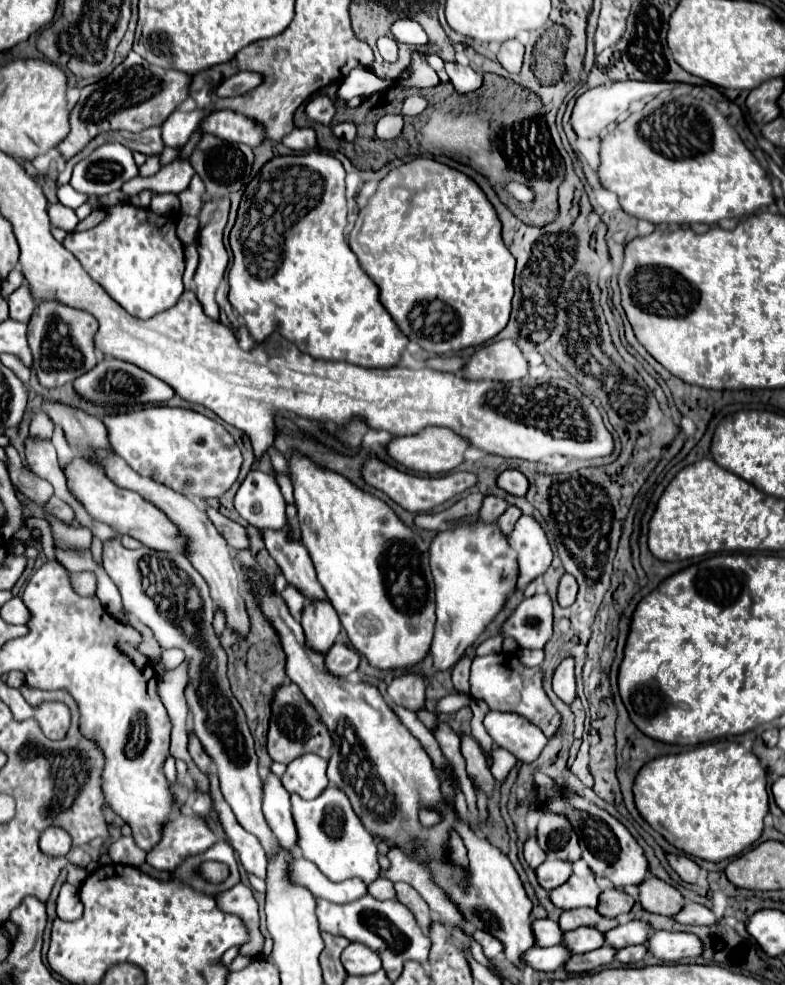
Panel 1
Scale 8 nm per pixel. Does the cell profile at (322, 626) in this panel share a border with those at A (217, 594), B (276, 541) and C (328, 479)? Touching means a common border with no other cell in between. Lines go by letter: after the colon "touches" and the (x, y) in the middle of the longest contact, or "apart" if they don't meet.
A: apart
B: touches (317, 600)
C: touches (335, 612)

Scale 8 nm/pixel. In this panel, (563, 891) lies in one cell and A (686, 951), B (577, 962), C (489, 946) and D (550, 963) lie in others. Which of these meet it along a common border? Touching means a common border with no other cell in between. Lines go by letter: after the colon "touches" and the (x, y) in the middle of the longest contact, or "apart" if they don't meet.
A: apart
B: apart
C: apart
D: apart

